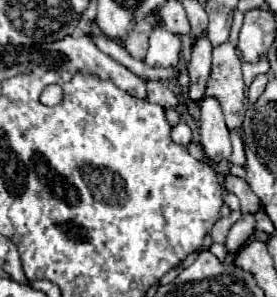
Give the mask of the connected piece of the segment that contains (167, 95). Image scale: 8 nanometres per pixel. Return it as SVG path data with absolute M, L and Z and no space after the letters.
M147 82L147 100L151 104L159 104L163 108L177 108L175 92L163 82Z

